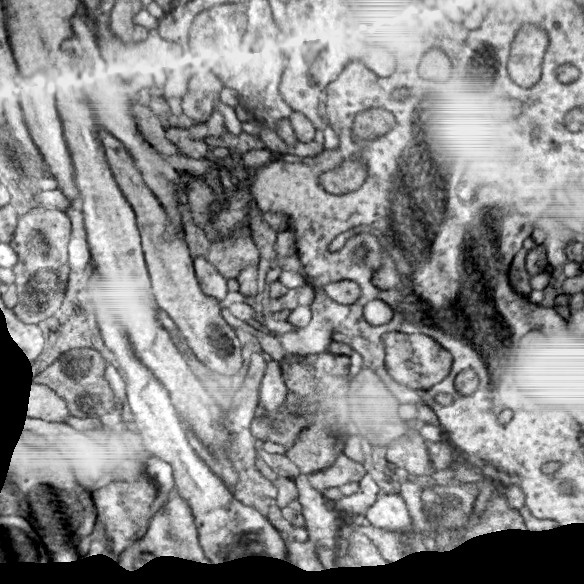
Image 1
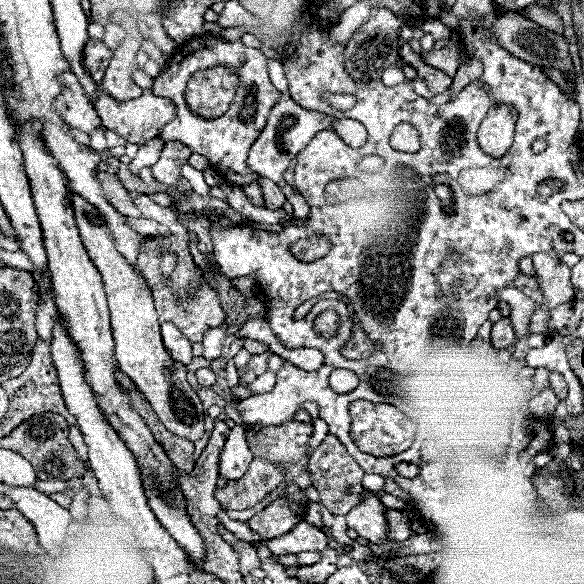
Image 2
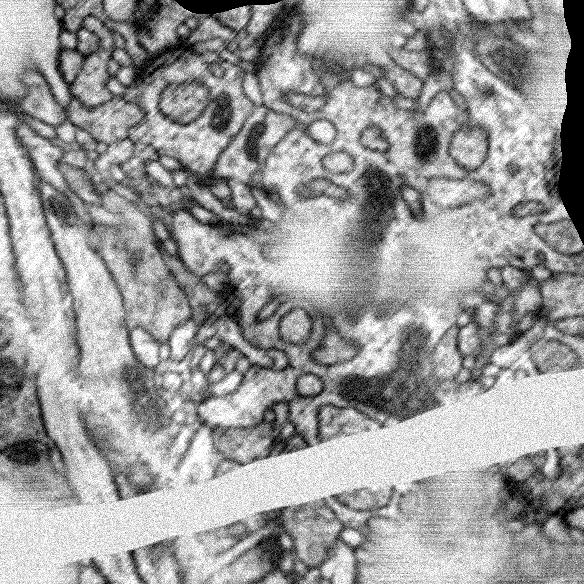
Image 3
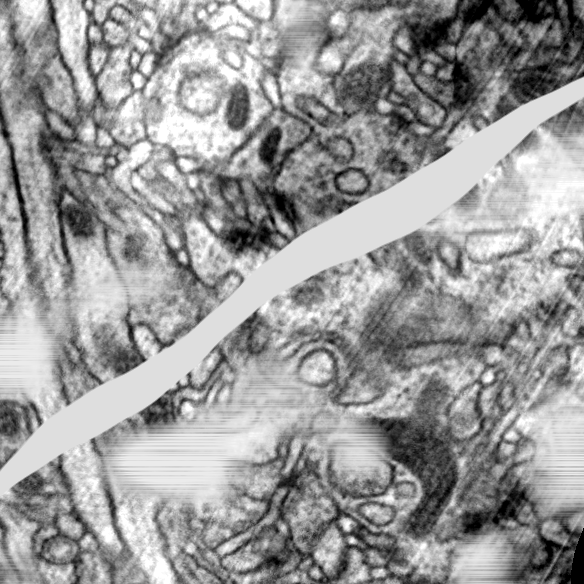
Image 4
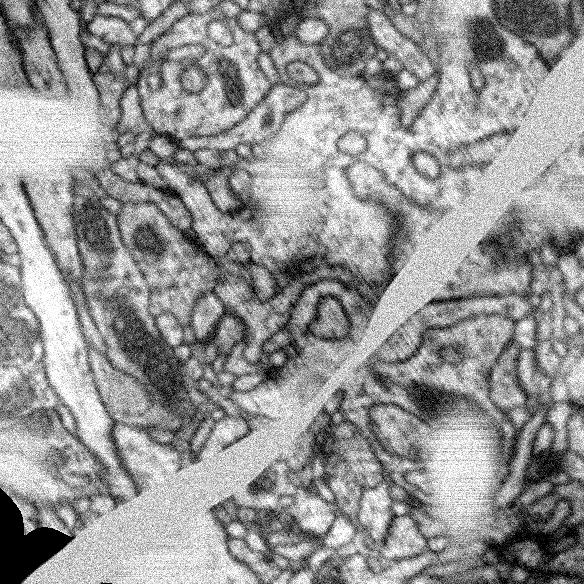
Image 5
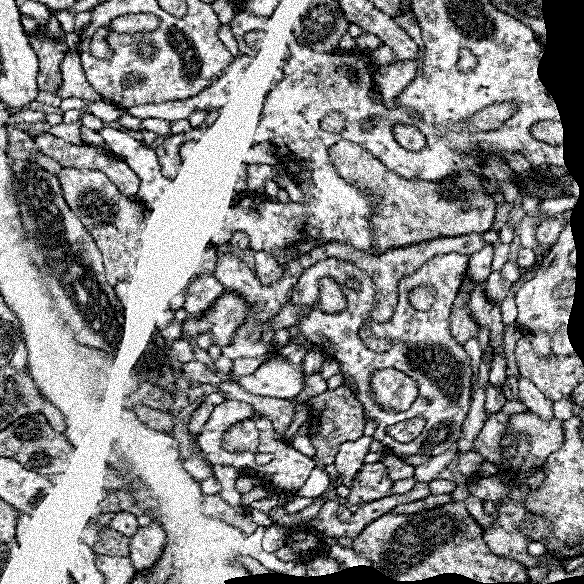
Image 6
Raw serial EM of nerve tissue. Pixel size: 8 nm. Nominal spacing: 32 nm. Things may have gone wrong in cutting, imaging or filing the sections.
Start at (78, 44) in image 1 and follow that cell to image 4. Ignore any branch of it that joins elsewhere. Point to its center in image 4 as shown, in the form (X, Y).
(59, 97)

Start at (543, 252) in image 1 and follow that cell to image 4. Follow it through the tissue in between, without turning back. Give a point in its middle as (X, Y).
(489, 400)

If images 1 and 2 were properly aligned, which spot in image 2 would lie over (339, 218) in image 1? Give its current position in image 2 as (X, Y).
(306, 286)

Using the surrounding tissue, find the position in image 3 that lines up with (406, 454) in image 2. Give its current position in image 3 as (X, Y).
(383, 511)

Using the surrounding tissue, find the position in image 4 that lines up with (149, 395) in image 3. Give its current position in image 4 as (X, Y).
(166, 419)

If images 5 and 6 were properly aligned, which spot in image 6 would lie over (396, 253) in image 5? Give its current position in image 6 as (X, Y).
(385, 229)

